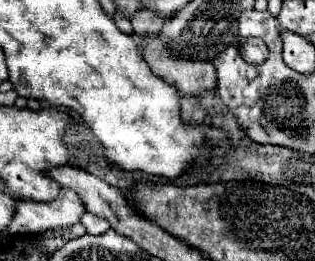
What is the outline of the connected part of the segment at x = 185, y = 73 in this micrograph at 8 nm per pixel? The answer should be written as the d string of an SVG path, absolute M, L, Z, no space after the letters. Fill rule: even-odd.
M143 34L143 56L149 68L175 84L181 94L203 96L207 90L217 86L217 72L211 62L203 60L175 60L167 52L167 40L159 34Z

